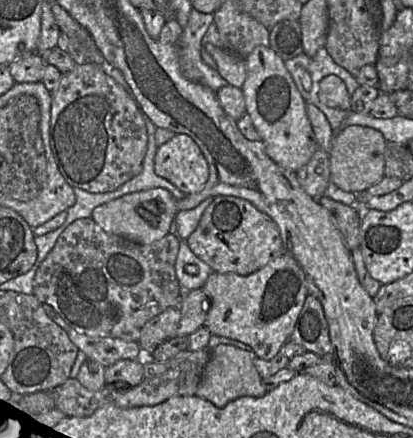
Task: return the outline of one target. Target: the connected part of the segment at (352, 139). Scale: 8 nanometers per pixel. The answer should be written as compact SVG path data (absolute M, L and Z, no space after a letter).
M351 125L335 135L330 151L331 182L342 190L360 194L385 176L385 151L388 141L377 129Z

